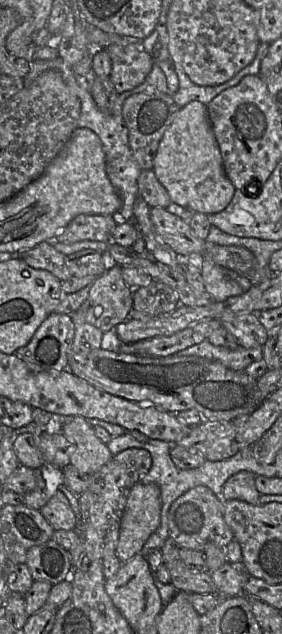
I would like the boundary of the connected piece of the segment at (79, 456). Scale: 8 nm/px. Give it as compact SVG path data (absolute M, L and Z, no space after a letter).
M82 416L63 418L62 433L74 447L70 464L82 473L95 473L112 458L111 451L96 436L94 426L86 418Z

